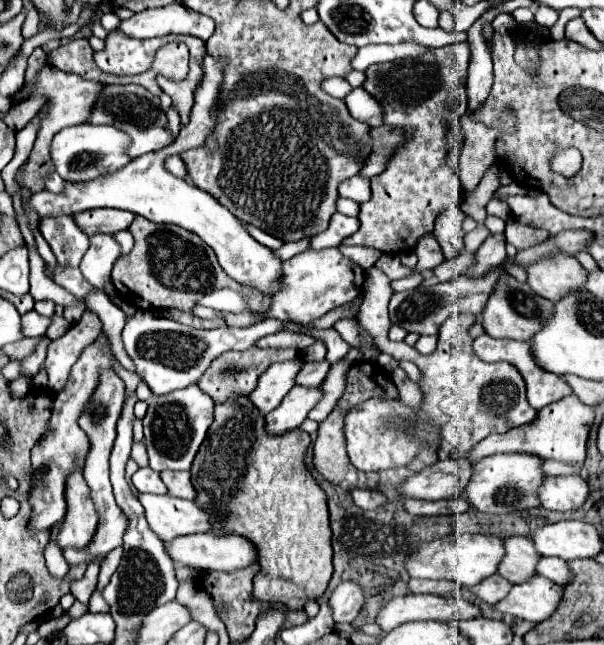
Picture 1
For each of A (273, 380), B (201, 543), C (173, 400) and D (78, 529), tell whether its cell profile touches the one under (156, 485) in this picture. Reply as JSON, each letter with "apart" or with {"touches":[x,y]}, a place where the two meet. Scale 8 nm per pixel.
{"A":"apart","B":"apart","C":{"touches":[154,469]},"D":"apart"}

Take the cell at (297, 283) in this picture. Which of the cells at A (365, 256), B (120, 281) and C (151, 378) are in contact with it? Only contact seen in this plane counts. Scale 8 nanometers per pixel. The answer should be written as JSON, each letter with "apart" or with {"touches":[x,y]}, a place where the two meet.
{"A":{"touches":[350,259]},"B":{"touches":[270,305]},"C":{"touches":[276,318]}}

